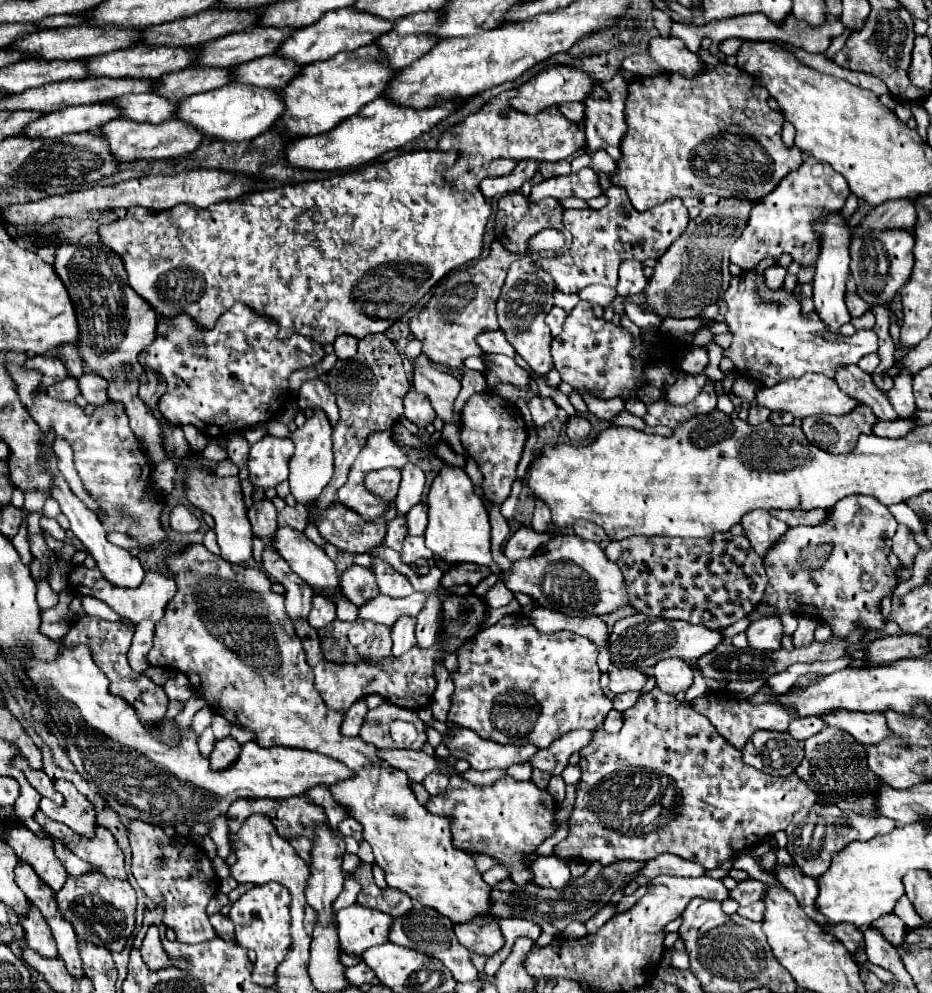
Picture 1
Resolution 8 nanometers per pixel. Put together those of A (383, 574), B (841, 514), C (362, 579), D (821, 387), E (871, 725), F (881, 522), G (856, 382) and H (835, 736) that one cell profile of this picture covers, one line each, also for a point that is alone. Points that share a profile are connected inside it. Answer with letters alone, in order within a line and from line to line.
A
B F
C
D
E
G
H

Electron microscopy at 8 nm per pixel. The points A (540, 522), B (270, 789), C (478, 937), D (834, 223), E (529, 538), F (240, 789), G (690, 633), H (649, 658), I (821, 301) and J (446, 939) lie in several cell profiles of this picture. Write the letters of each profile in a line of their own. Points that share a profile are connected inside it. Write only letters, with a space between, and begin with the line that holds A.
A
B F
C
D I
E
G H
J

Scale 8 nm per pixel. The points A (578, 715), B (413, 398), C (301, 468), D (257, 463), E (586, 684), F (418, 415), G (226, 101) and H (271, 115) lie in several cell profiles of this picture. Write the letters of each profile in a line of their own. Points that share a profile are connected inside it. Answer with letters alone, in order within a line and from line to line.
A E
B F
C
D
G H

